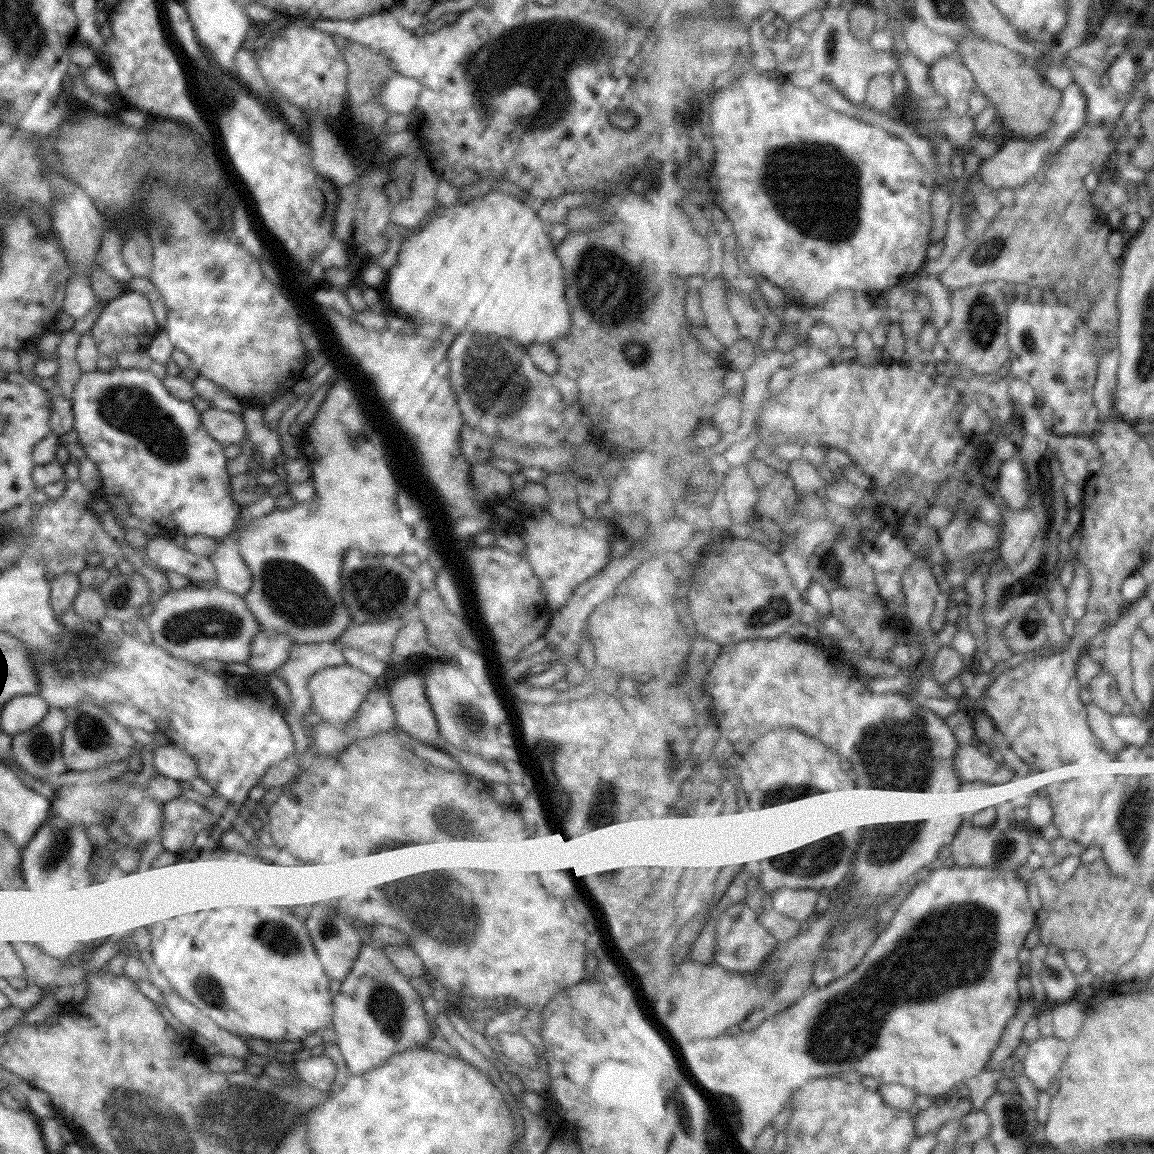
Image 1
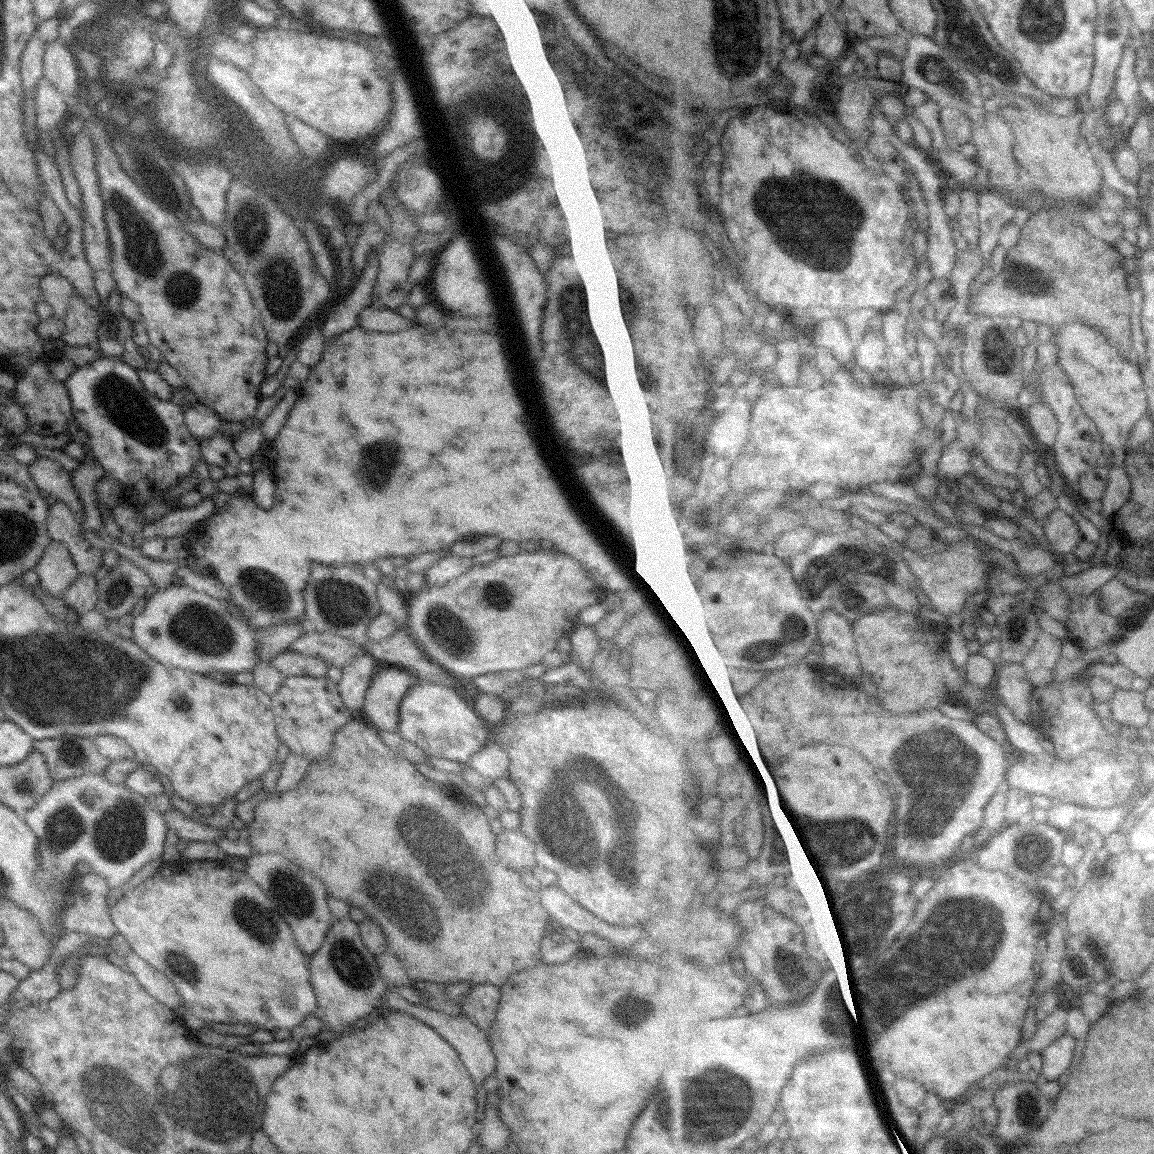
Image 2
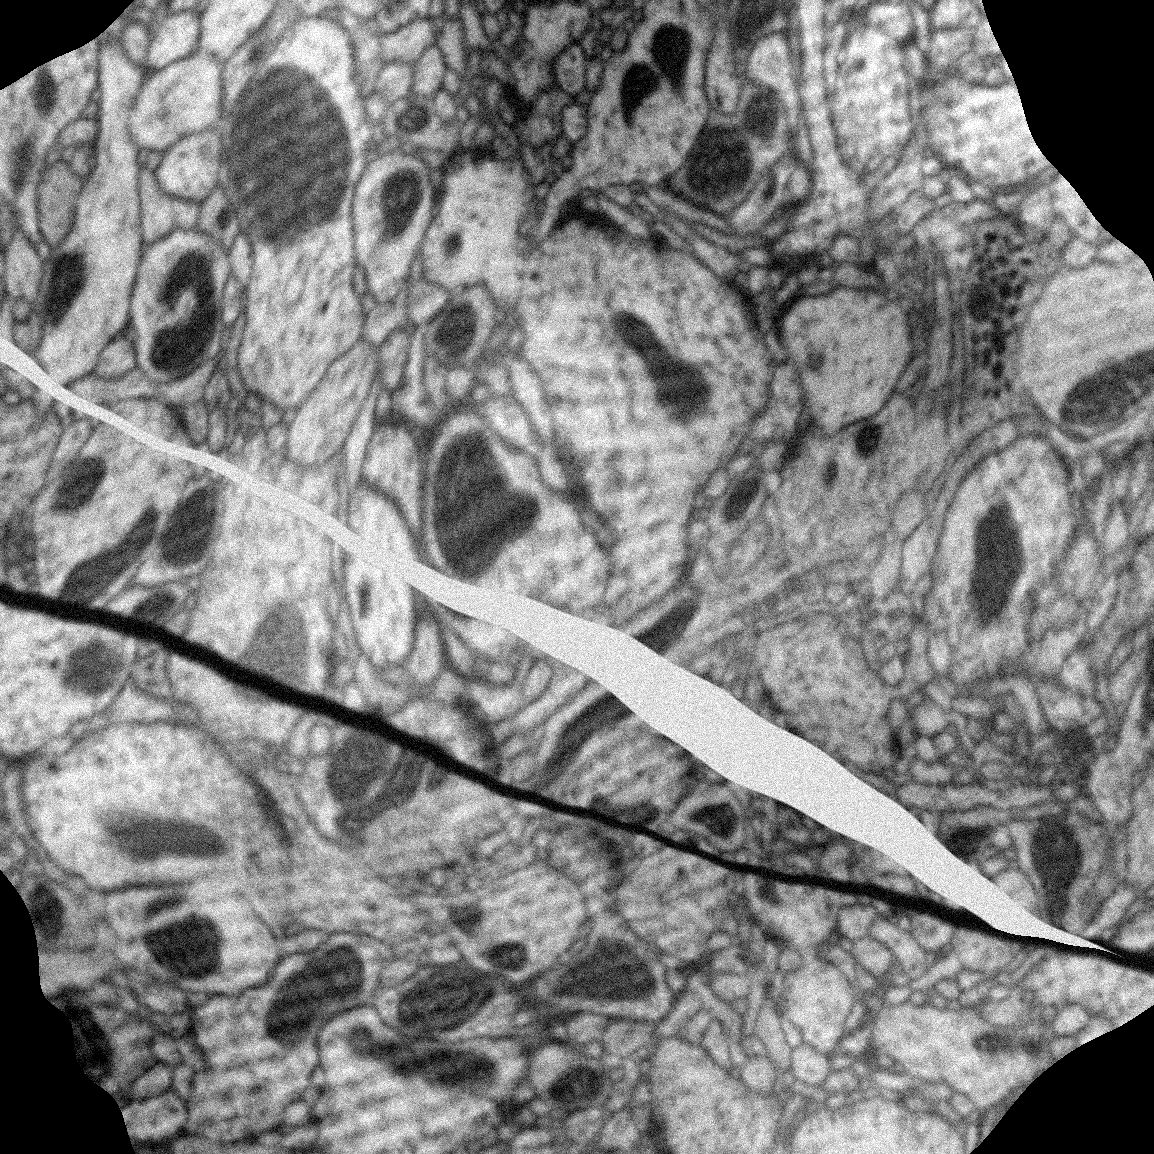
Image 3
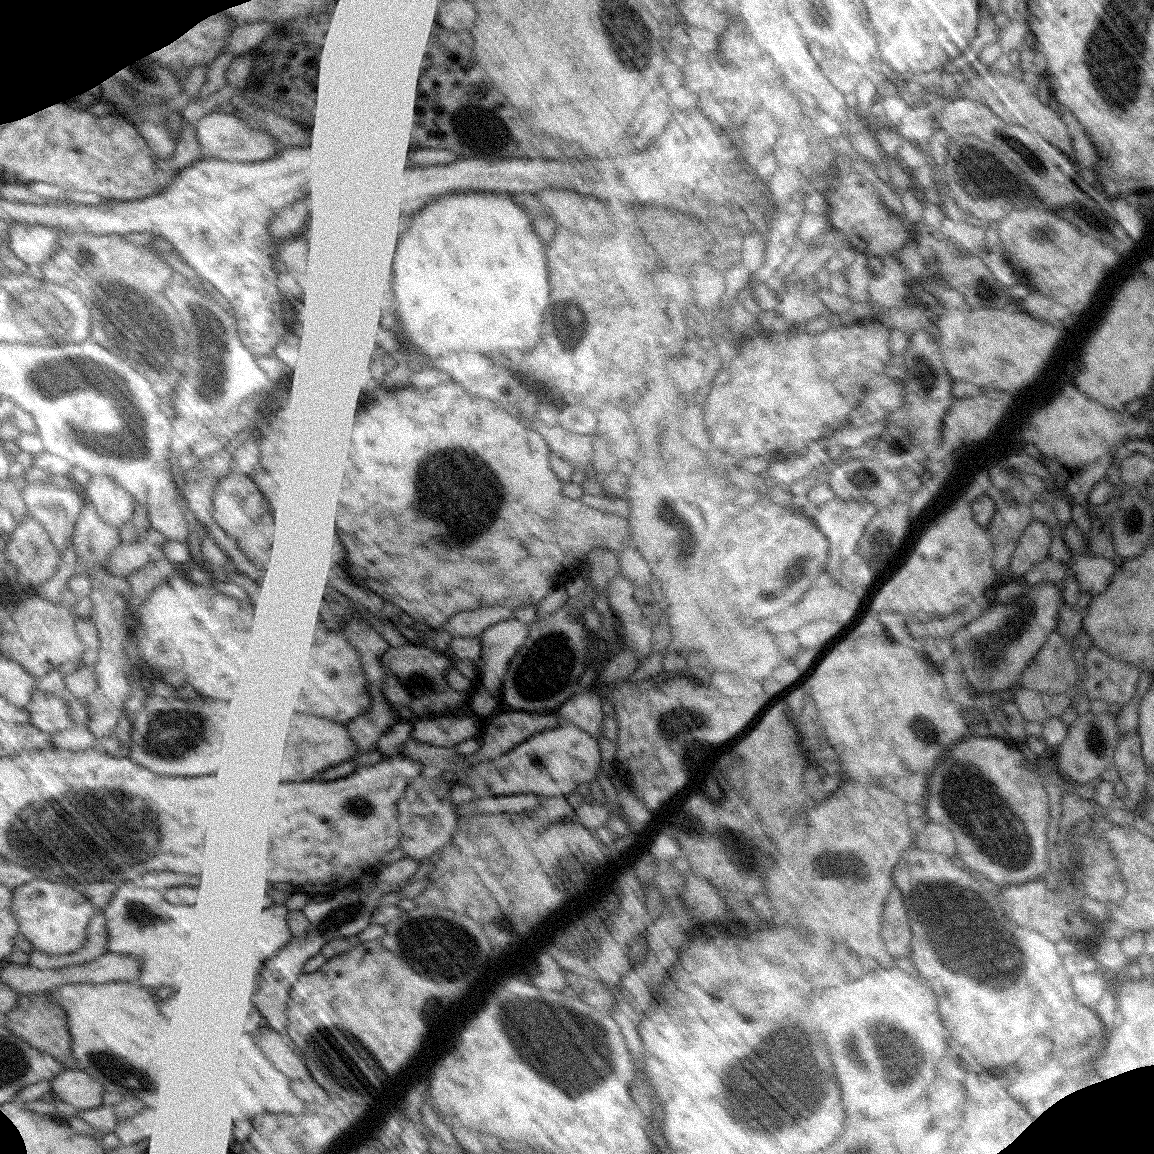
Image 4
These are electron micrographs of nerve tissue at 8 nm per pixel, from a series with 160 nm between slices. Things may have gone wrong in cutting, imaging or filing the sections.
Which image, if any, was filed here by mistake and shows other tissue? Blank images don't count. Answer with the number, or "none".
none

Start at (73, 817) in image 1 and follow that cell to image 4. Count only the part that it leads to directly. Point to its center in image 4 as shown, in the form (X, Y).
(169, 938)

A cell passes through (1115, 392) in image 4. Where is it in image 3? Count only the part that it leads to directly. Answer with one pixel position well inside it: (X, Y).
(964, 1050)

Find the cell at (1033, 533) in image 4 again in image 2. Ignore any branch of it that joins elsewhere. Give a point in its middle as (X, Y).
(1046, 655)

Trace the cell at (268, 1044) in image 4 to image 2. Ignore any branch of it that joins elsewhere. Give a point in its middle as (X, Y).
(151, 980)

